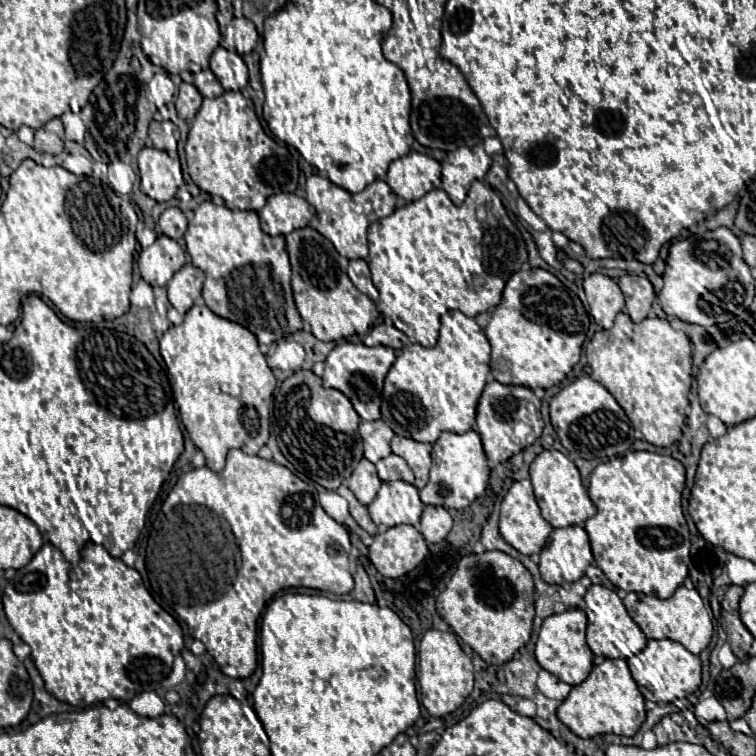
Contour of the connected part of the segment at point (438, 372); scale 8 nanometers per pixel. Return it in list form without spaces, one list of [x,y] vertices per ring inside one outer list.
[[[448,311],[442,315],[440,339],[434,347],[424,349],[422,345],[414,343],[402,349],[394,365],[390,367],[384,383],[384,397],[382,397],[382,419],[392,427],[398,435],[410,435],[414,441],[420,443],[434,443],[442,431],[452,433],[466,433],[474,429],[474,417],[478,407],[478,397],[482,395],[484,385],[490,377],[490,343],[484,331],[472,317],[466,317],[460,311]]]

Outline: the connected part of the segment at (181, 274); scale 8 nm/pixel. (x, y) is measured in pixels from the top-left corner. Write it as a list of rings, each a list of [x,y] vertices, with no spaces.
[[[190,263],[184,265],[170,281],[168,281],[168,299],[178,313],[188,313],[190,307],[200,299],[204,285],[204,273]]]

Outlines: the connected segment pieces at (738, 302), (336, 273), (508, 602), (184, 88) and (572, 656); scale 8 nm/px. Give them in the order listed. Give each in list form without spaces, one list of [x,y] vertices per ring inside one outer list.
[[[718,227],[704,235],[672,243],[666,259],[664,287],[658,293],[658,305],[666,315],[708,327],[736,317],[736,313],[746,311],[752,301],[754,277],[742,259],[740,241],[730,229]]]
[[[312,227],[296,229],[286,235],[290,265],[292,265],[292,291],[298,313],[310,325],[312,335],[320,341],[340,341],[352,335],[366,333],[380,317],[374,301],[360,293],[346,275],[348,259],[342,257],[334,245]]]
[[[502,551],[462,557],[448,587],[438,595],[436,609],[452,631],[486,663],[504,665],[532,635],[534,583],[528,569]]]
[[[182,82],[182,85],[178,87],[178,99],[176,99],[176,111],[178,111],[178,117],[182,117],[184,121],[192,123],[192,119],[196,117],[200,105],[202,105],[202,95],[198,93],[198,89],[190,83]]]
[[[566,609],[564,613],[554,613],[546,617],[536,641],[536,661],[542,669],[556,675],[568,685],[580,685],[594,667],[594,655],[586,643],[586,613],[580,609]]]

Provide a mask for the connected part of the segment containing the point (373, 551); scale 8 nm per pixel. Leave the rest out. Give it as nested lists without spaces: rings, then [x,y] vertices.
[[[396,525],[380,531],[370,545],[370,561],[390,579],[398,579],[416,569],[428,555],[426,541],[412,525]]]

